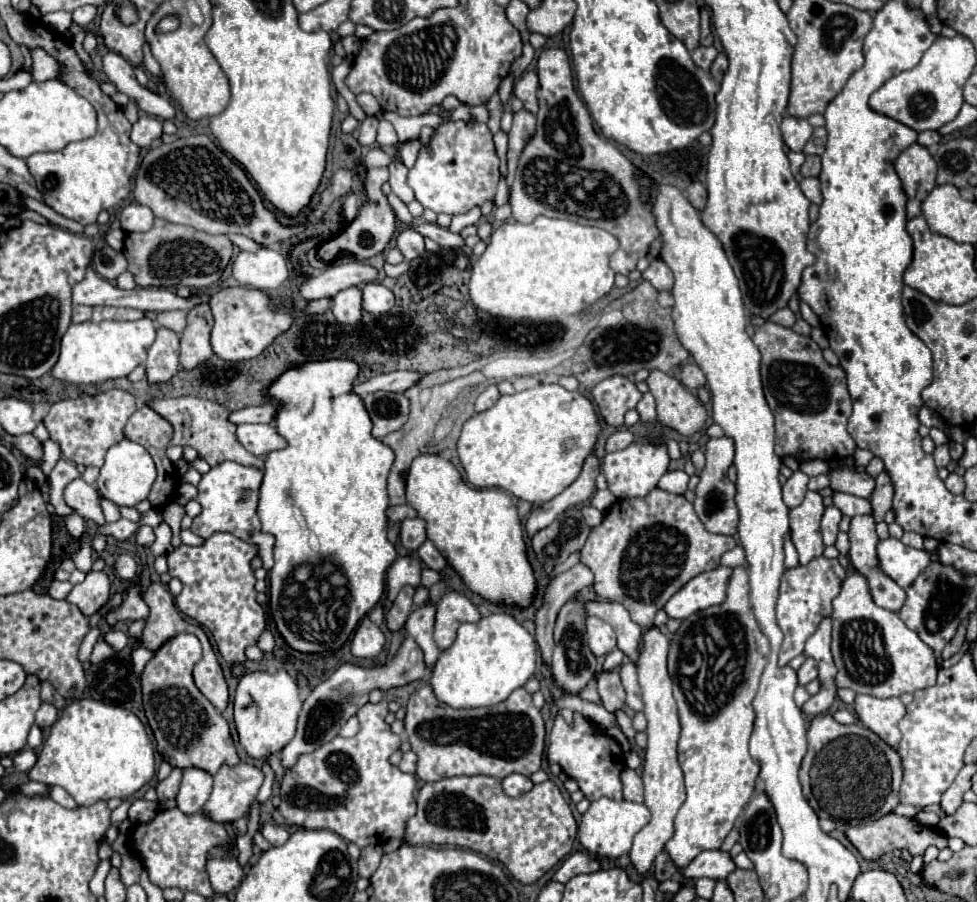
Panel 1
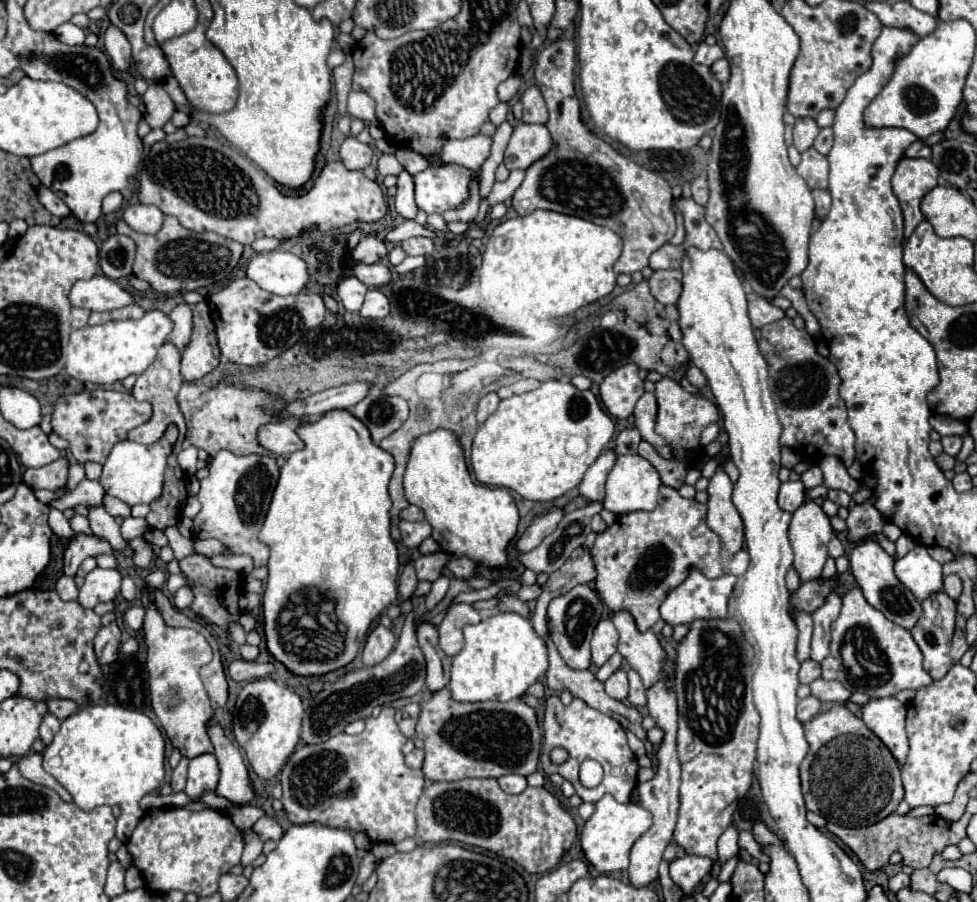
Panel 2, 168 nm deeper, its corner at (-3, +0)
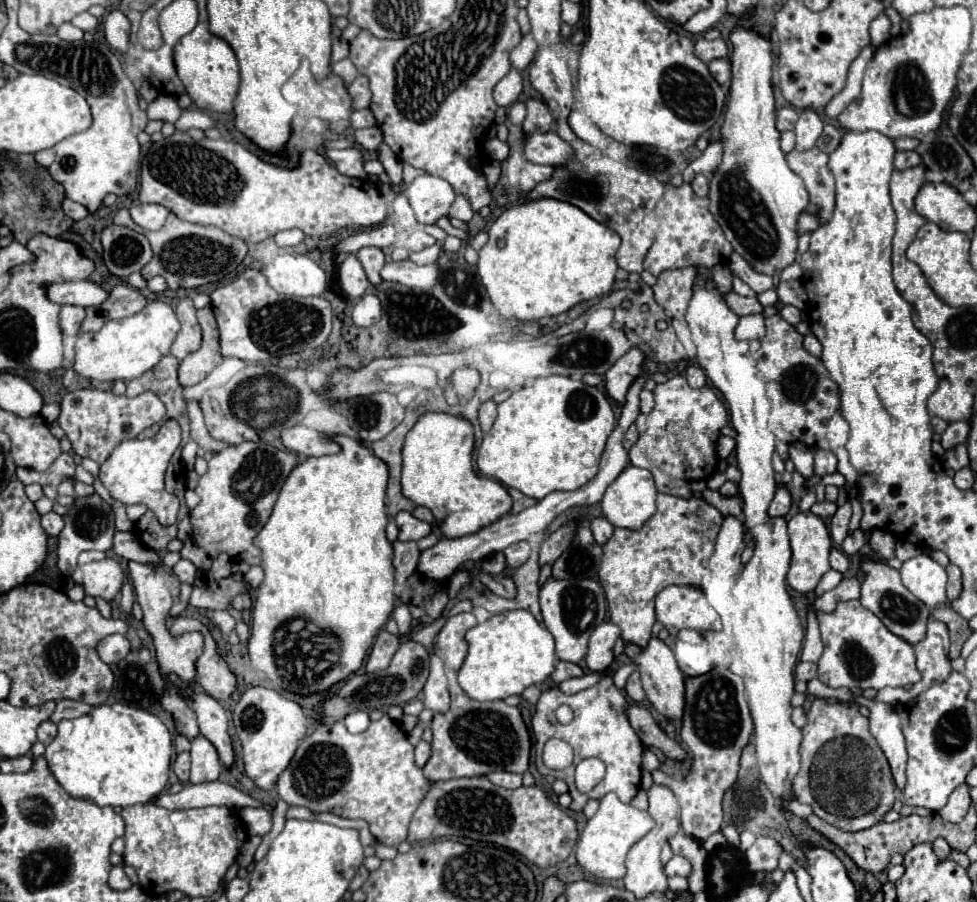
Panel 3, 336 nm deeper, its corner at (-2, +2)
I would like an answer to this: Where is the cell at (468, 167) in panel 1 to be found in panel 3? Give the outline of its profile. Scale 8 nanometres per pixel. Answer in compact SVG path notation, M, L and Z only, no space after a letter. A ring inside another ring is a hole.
M432 174L418 176L410 186L406 186L404 194L420 224L434 224L440 216L446 216L456 198L452 186L444 182L444 178Z

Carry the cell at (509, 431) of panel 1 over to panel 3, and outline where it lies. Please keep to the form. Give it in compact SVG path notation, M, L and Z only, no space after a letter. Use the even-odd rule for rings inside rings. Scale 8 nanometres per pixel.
M546 376L534 380L534 384L514 392L508 400L498 404L498 416L494 426L484 436L476 466L488 478L498 478L510 488L520 490L530 498L544 498L550 492L576 490L594 478L599 470L599 461L610 432L614 430L614 412L604 392L586 386L580 380L570 380L566 376Z

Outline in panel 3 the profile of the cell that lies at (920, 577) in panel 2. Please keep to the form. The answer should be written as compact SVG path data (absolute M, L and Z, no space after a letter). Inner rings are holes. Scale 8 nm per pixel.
M928 554L906 560L900 568L902 584L928 608L946 602L946 570Z

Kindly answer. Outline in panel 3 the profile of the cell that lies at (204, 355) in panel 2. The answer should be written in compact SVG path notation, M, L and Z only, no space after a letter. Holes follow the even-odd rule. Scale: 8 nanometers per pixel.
M200 308L198 322L202 326L202 346L180 362L178 380L182 386L198 384L200 380L206 378L206 374L210 374L222 362L220 344L218 344L218 328L216 328L212 310Z

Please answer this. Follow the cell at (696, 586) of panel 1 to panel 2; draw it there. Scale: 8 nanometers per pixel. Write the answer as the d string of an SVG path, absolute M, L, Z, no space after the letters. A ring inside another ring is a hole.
M689 570L689 576L683 584L679 584L677 588L673 588L667 598L663 600L661 604L661 618L671 624L671 626L677 626L677 624L691 624L695 620L711 620L711 618L725 618L727 616L727 600L729 600L729 594L733 590L733 584L735 584L735 576L731 574L725 574L725 576L719 576L715 580L709 580L705 578L699 570Z

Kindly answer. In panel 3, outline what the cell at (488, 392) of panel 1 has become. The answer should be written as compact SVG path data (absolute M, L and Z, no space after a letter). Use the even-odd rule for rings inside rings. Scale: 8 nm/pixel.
M486 400L478 410L478 420L480 420L482 432L488 432L492 428L494 418L496 418L496 402L494 400Z

